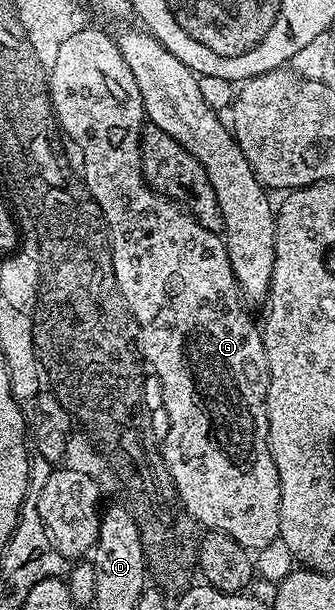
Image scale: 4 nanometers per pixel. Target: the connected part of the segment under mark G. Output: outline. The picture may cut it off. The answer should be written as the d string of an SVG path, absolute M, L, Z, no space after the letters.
M96 26L82 30L61 48L58 58L51 61L49 72L49 97L57 103L57 112L61 112L61 120L65 120L65 128L77 136L77 144L85 148L85 168L89 168L89 184L93 184L93 192L97 192L97 200L101 200L101 208L109 212L109 221L113 223L113 234L109 238L109 248L115 254L113 269L121 281L125 296L133 305L133 311L141 320L142 336L144 337L145 353L149 360L156 364L161 379L165 381L165 400L169 400L169 416L173 416L173 436L169 436L169 464L173 464L173 476L177 476L177 484L181 484L181 496L185 496L185 504L189 504L189 513L194 512L205 520L205 530L222 532L244 548L256 550L267 546L267 542L278 539L279 530L279 502L281 501L281 487L279 486L279 470L275 470L275 462L271 458L269 449L269 427L267 426L267 386L269 385L269 367L265 353L265 338L262 329L249 317L246 301L241 295L241 289L235 282L235 274L231 270L231 262L227 258L224 239L218 233L207 230L175 200L168 200L160 196L149 187L145 175L141 173L141 130L147 123L143 94L137 92L135 77L131 75L131 66L123 62L123 54L119 50L116 39L105 32L100 32Z

